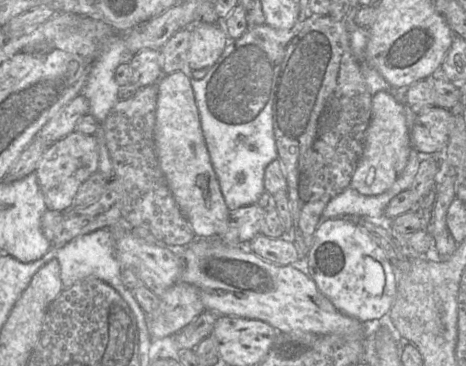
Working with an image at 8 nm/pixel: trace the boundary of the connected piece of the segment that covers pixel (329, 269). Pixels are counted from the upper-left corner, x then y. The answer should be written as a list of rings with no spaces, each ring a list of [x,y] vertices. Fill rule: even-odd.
[[[329,218],[318,225],[311,249],[300,265],[334,307],[361,323],[388,315],[397,293],[393,265],[385,251],[350,218]]]

